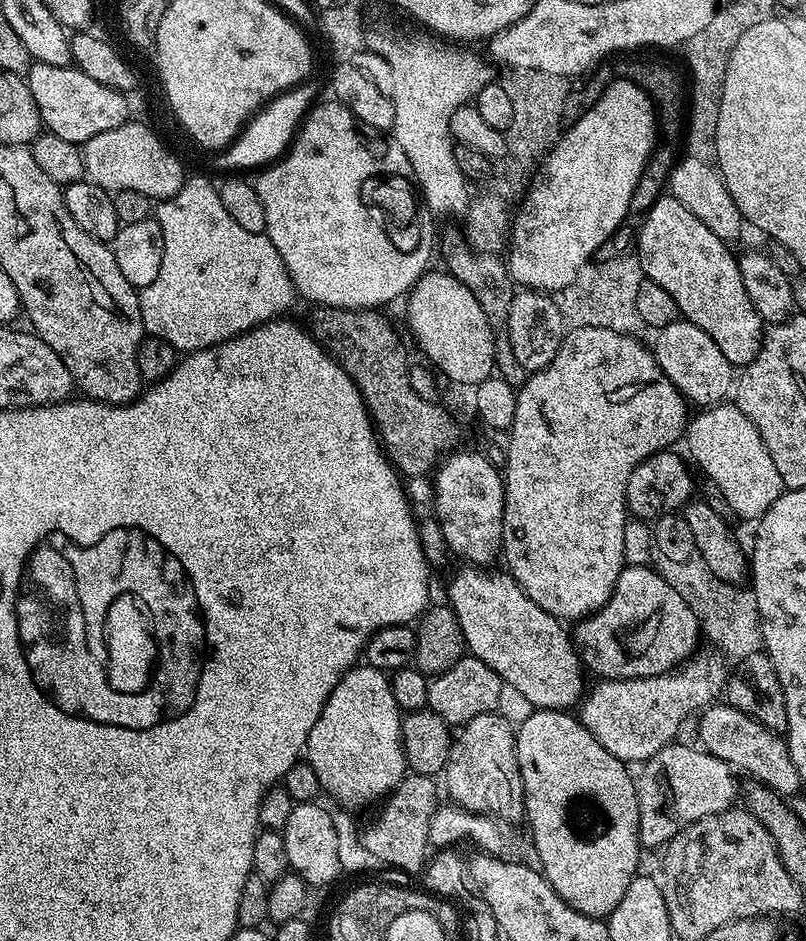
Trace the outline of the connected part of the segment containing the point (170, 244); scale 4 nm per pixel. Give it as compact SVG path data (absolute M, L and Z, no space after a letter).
M189 175L176 196L171 200L161 200L155 205L154 218L162 226L162 242L164 243L162 267L158 269L158 278L154 278L154 282L150 282L150 286L139 289L142 322L147 335L166 338L166 342L170 342L170 346L174 346L177 353L187 354L206 350L227 340L232 340L236 336L241 336L242 333L256 328L259 324L264 324L267 320L283 317L287 313L284 311L291 306L292 300L297 299L296 287L292 284L290 274L282 262L282 254L278 254L278 250L274 250L274 242L270 242L270 238L264 232L251 232L245 230L243 226L238 226L238 222L234 222L234 218L230 218L226 206L222 206L219 187L215 183L212 185L206 177Z

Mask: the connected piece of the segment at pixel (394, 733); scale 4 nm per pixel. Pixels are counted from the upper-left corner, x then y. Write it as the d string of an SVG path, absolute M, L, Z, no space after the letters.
M367 666L351 668L340 679L338 686L334 686L330 698L326 698L322 714L318 722L314 722L314 730L310 730L306 761L317 774L321 789L325 793L328 791L338 803L345 804L348 808L364 808L372 803L375 805L381 798L387 797L406 775L404 747L400 733L401 719L402 709L398 706L398 702L394 702L391 679L377 668Z

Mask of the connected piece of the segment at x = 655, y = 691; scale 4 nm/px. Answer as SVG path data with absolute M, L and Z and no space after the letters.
M697 651L666 674L650 678L597 679L597 684L585 691L578 705L580 724L586 726L614 758L625 762L651 759L677 739L680 726L692 711L703 710L721 699L730 675L730 664L719 651L711 651Z

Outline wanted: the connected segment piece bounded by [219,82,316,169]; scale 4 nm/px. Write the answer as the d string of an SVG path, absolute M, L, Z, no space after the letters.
M305 82L280 93L267 106L261 107L247 121L246 127L240 135L219 153L221 166L224 168L257 167L256 169L259 169L261 166L271 165L273 161L283 156L309 111L310 105L313 103L312 95L315 92L316 88L312 82Z

